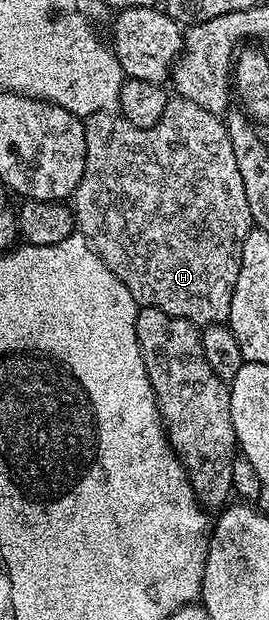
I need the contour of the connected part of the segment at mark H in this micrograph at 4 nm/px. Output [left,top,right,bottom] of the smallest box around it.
[72,97,252,328]

